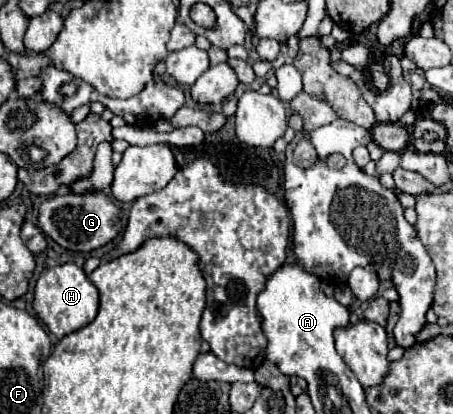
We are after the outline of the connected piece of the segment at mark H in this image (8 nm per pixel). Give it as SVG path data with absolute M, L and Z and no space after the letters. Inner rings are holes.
M65 263L53 269L45 269L35 285L35 299L33 299L33 309L37 317L47 325L47 329L55 337L65 337L87 323L91 323L97 315L99 309L99 291L97 287L89 281L85 271L77 267L75 263Z

